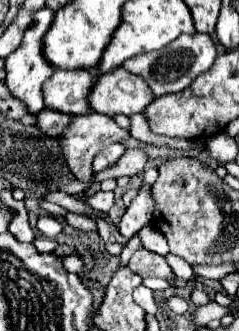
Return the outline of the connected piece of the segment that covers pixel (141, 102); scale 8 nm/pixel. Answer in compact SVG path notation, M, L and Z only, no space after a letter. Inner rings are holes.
M118 68L114 72L96 76L88 96L88 108L110 118L116 114L134 116L144 112L152 98L154 96L150 94L150 88L140 76Z

